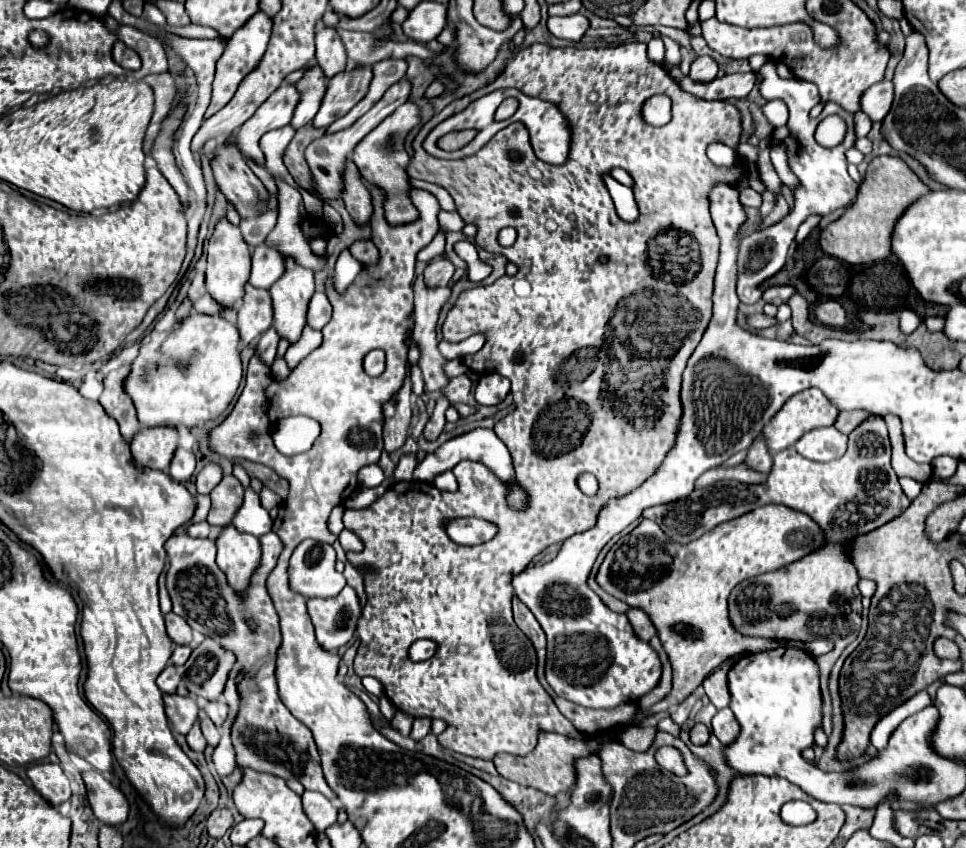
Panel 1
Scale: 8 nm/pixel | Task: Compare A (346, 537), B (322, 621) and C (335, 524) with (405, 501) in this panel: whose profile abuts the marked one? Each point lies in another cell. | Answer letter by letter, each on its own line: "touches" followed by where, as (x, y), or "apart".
A: touches (359, 539)
B: touches (358, 619)
C: touches (343, 519)

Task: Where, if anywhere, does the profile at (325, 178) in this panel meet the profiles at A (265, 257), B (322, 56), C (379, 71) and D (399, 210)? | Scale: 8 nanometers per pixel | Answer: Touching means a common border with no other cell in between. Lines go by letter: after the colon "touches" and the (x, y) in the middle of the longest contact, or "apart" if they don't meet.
A: apart
B: apart
C: touches (366, 111)
D: touches (374, 127)

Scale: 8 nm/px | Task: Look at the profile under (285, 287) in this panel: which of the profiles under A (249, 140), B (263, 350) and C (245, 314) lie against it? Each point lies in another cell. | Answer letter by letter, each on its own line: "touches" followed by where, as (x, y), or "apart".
A: apart
B: touches (275, 332)
C: touches (270, 308)

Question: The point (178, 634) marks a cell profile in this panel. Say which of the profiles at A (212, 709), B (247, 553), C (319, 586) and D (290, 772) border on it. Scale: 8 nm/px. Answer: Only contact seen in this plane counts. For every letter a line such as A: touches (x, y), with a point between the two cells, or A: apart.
A: apart
B: apart
C: apart
D: touches (179, 615)

